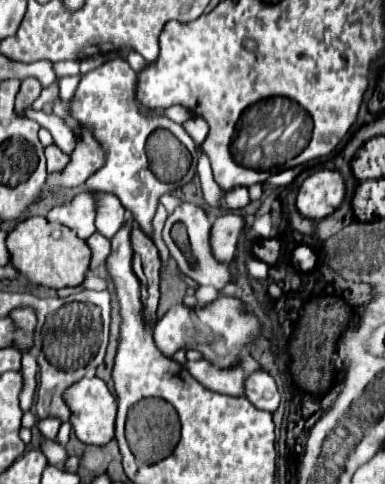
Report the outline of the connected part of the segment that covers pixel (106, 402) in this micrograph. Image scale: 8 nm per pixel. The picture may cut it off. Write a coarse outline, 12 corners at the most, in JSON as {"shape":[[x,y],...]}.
{"shape":[[99,377],[65,393],[79,441],[115,439],[117,401]]}

